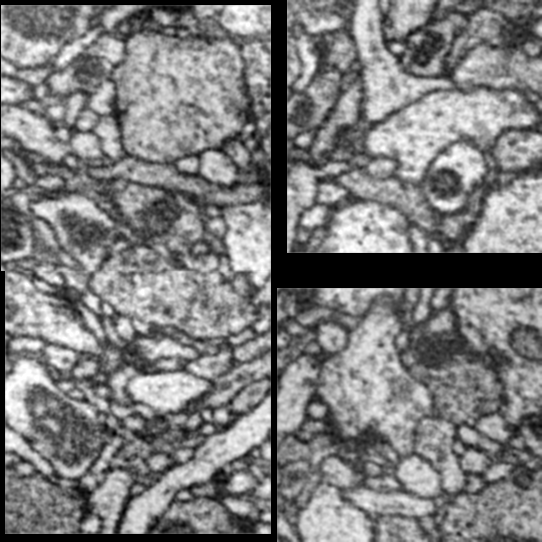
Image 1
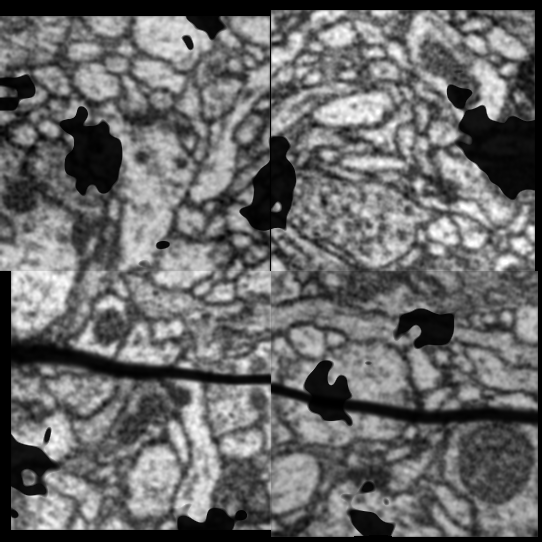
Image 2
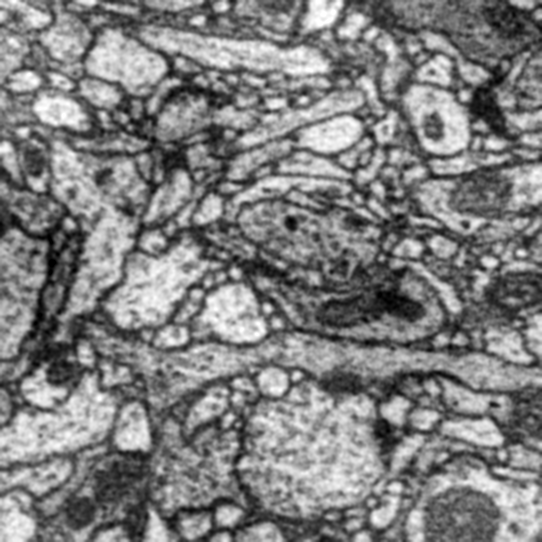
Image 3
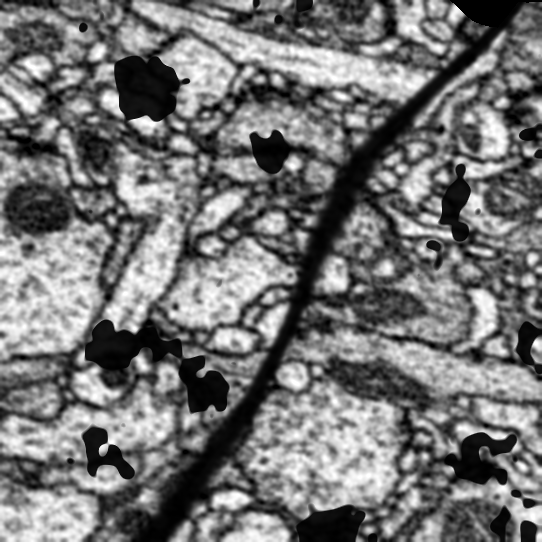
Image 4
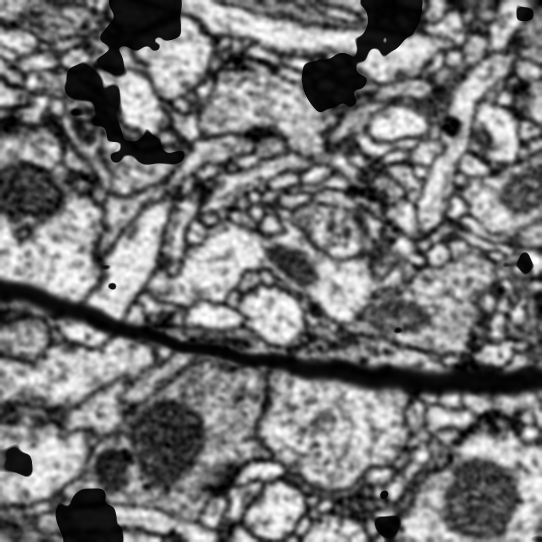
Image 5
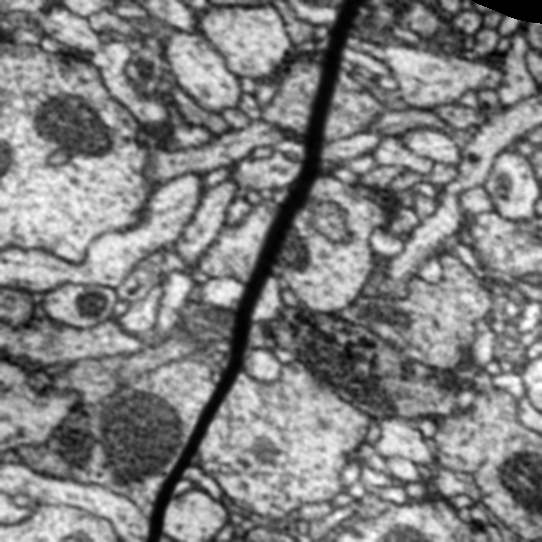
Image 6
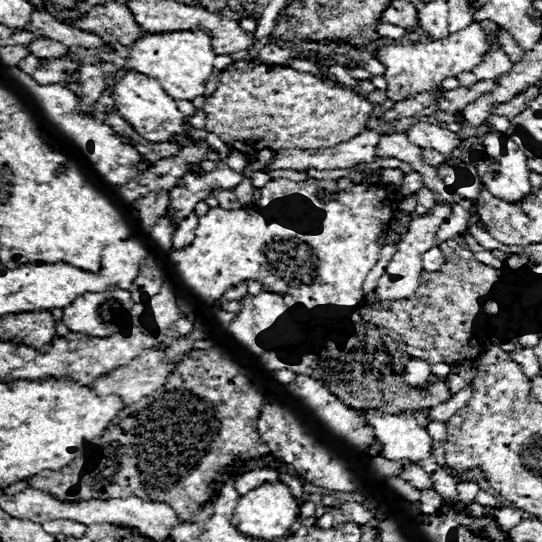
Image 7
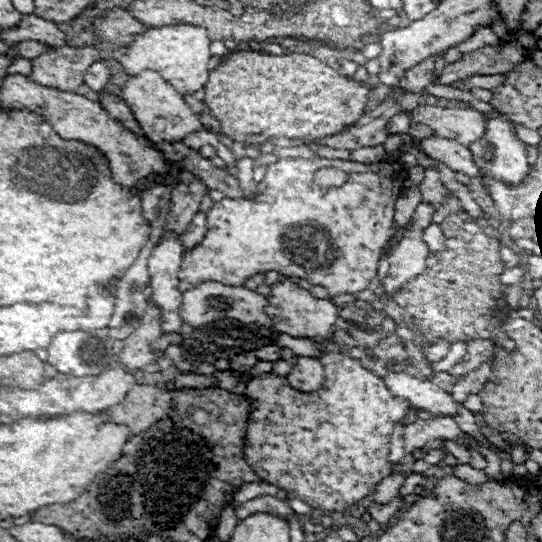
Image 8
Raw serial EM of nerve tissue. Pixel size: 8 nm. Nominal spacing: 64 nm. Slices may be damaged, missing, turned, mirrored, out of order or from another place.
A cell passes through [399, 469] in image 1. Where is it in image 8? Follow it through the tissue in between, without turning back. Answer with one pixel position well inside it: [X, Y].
[164, 117]

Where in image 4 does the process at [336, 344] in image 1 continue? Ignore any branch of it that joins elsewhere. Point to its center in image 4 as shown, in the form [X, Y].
[212, 246]

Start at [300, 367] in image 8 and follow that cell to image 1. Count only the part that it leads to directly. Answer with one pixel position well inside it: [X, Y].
[214, 166]

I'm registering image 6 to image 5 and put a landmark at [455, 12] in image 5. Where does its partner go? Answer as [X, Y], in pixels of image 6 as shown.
[502, 52]

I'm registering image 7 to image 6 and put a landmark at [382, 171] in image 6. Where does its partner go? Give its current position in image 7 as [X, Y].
[375, 169]

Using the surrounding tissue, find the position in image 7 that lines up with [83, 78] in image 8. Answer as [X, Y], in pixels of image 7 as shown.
[82, 79]

